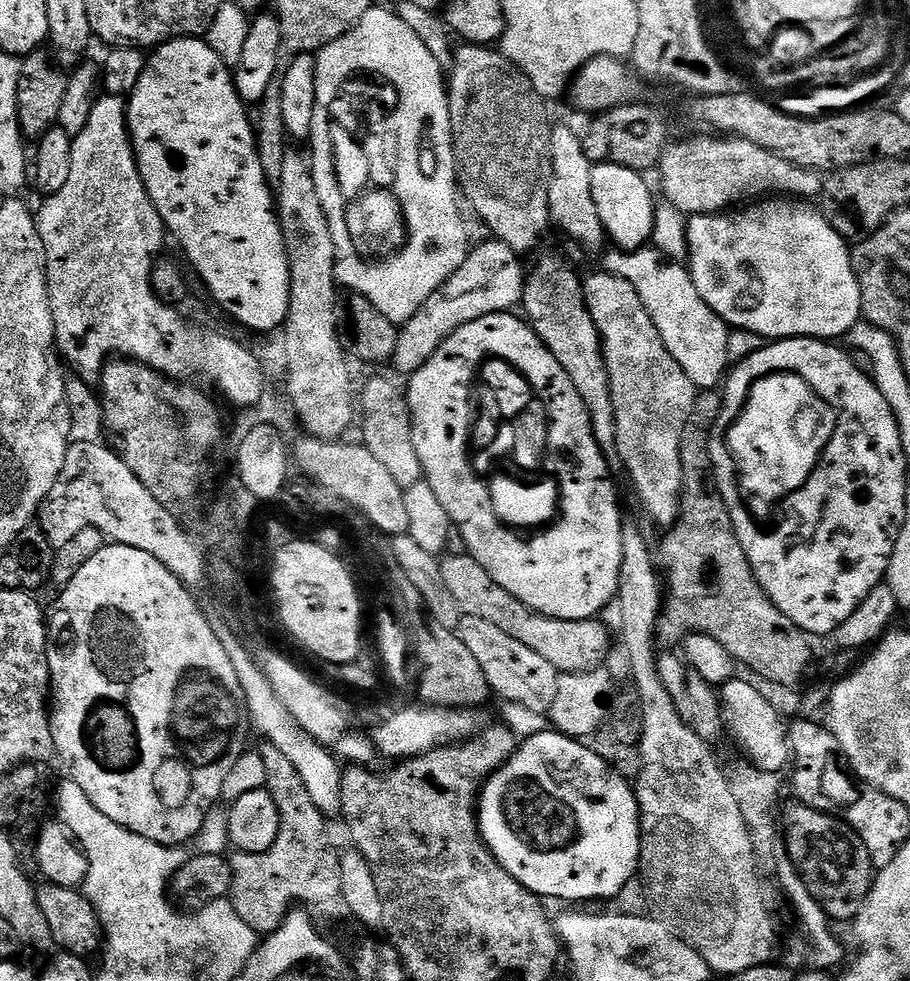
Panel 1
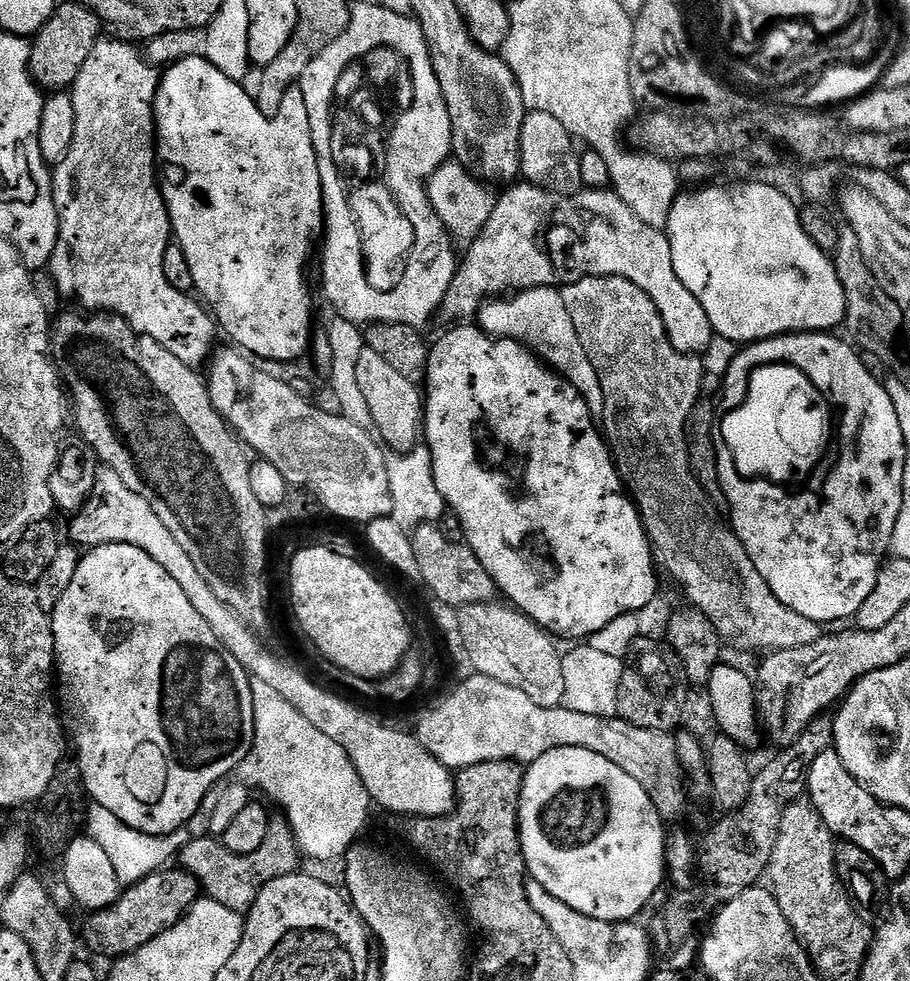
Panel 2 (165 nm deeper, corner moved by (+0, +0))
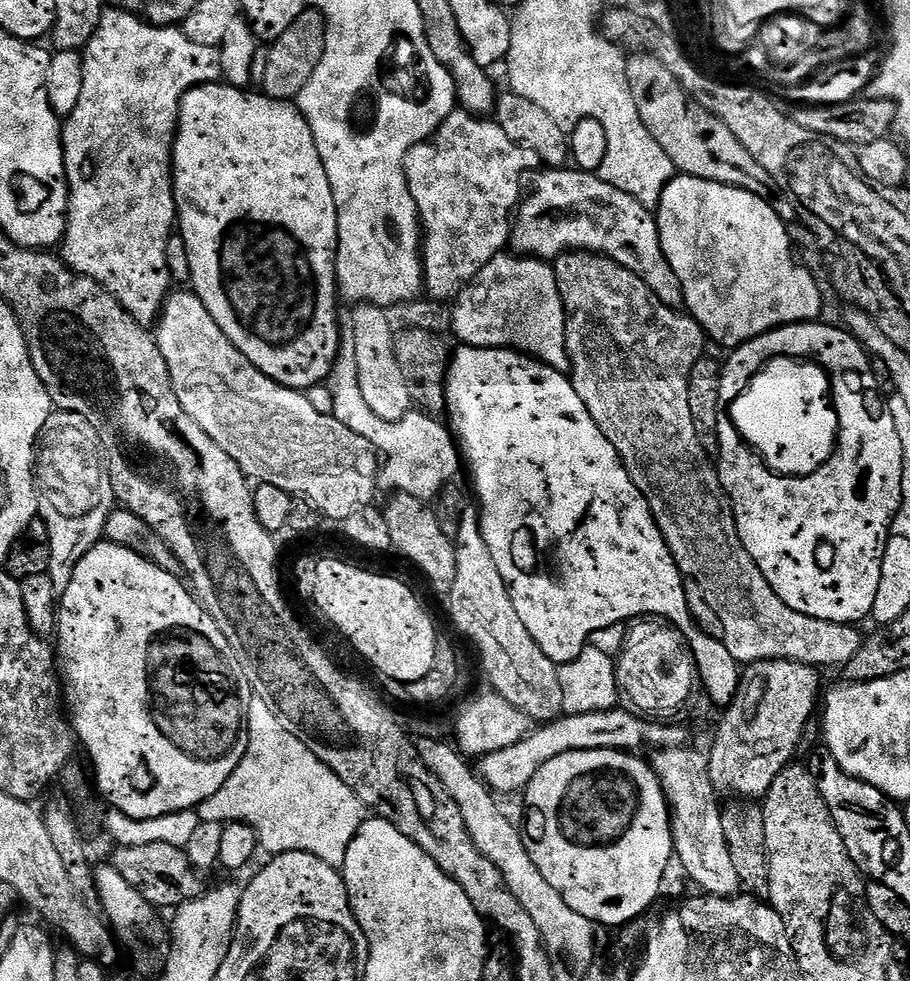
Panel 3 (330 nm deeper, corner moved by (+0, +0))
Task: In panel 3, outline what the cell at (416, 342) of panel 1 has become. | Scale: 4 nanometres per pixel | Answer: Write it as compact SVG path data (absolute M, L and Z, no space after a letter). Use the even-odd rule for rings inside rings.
M568 166L548 168L529 172L522 180L523 199L514 213L510 248L513 253L522 257L536 257L547 262L565 252L595 252L608 260L618 262L618 266L626 266L666 305L667 308L679 309L684 302L678 278L662 250L660 231L656 225L655 215L642 202L630 198L622 190L610 186L601 176L594 172L581 172Z

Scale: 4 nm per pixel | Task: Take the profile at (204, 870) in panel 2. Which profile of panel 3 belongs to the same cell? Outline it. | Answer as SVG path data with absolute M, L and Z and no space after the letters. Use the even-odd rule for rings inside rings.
M150 842L142 846L120 846L115 850L111 867L116 868L118 874L122 874L122 878L126 878L126 882L157 910L179 909L184 901L203 896L206 891L206 884L200 881L201 873L193 868L188 857L175 844Z

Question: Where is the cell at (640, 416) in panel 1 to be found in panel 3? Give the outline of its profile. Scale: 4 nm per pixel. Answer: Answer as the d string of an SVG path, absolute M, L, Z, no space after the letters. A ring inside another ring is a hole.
M565 252L556 257L554 269L558 290L565 308L565 350L568 352L570 379L574 390L578 394L578 398L582 398L586 410L590 410L590 418L594 418L598 430L602 430L602 434L610 442L610 446L614 446L626 474L630 474L630 482L634 482L636 489L643 494L644 501L648 503L654 522L658 526L674 562L680 567L681 576L698 582L698 590L704 595L711 609L718 614L718 619L722 622L725 630L723 641L726 650L730 650L730 654L735 658L736 663L741 666L762 662L763 660L793 660L799 664L811 664L813 666L821 666L820 664L843 666L850 662L854 658L854 654L858 653L862 643L859 627L826 622L818 618L810 618L806 614L798 614L798 610L790 610L790 606L786 606L786 602L782 602L782 598L778 598L778 594L774 594L770 582L766 582L762 570L758 570L754 558L750 558L746 546L742 546L742 542L738 538L738 526L732 513L732 505L728 502L724 487L720 485L720 473L714 467L713 461L712 464L708 461L708 456L704 453L703 446L700 445L703 444L702 438L696 433L696 423L690 414L690 394L688 393L690 370L694 370L694 362L698 362L701 356L705 355L706 337L704 329L683 311L667 308L650 290L650 286L646 286L646 282L642 282L642 278L638 278L638 274L626 270L626 266L618 266L618 262L608 260L605 256L598 256L595 252Z

